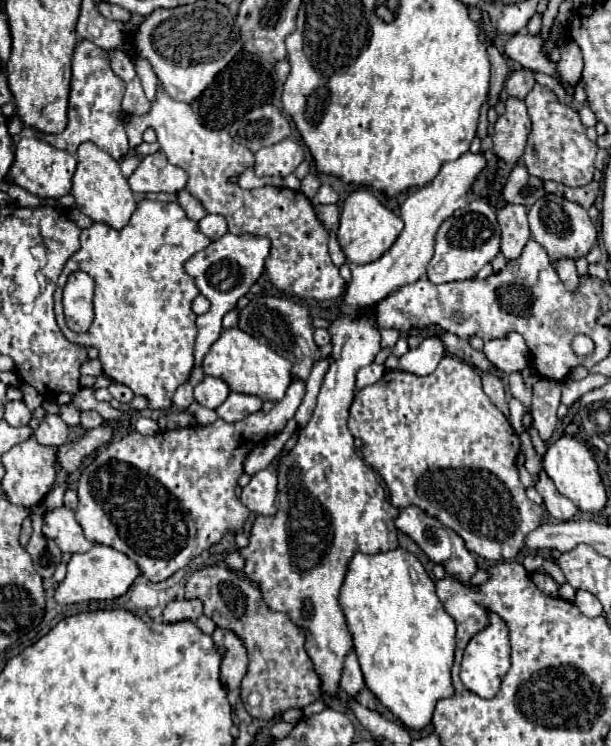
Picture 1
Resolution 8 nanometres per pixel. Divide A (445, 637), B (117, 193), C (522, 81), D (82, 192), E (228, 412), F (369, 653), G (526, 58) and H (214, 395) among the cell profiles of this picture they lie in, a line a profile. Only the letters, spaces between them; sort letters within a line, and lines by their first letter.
A F
B D
C
E
G
H

